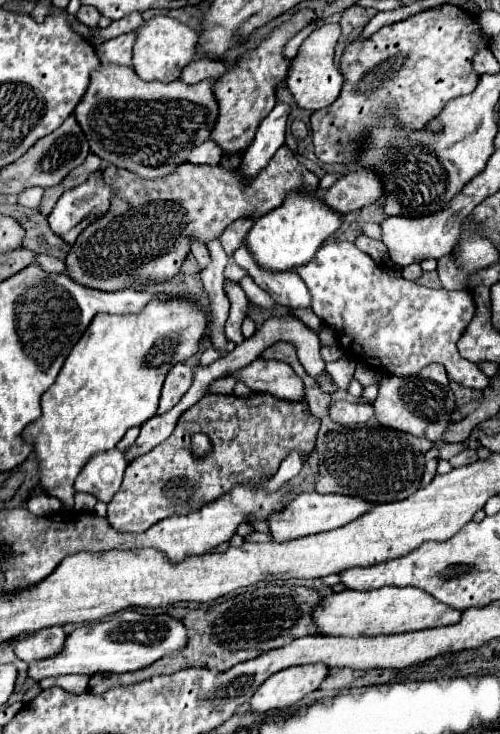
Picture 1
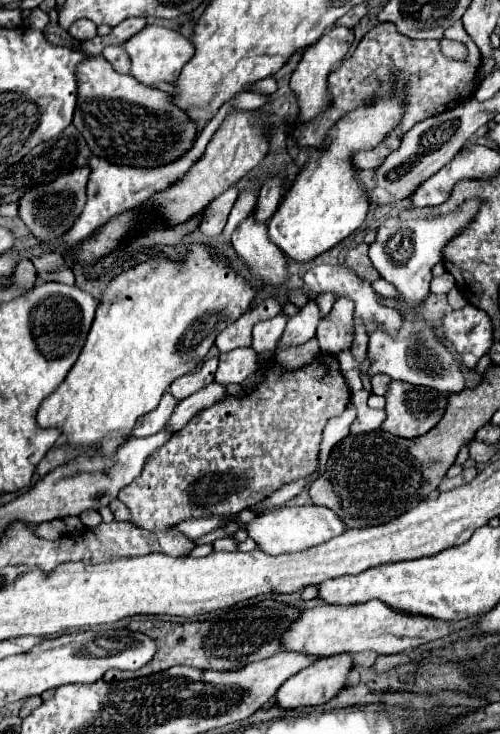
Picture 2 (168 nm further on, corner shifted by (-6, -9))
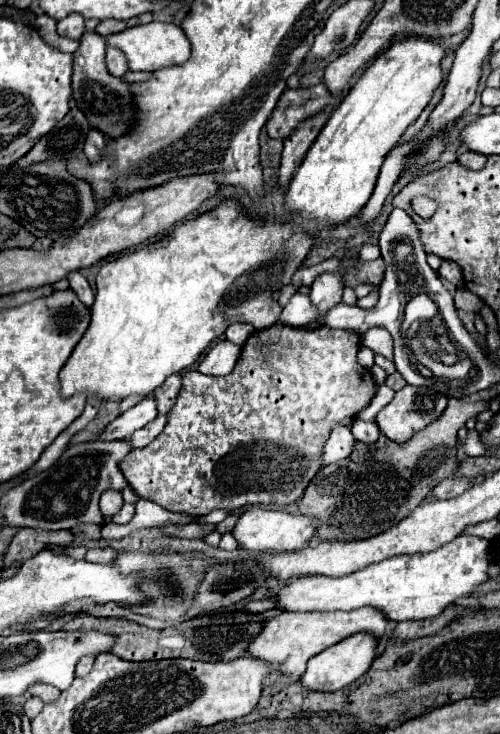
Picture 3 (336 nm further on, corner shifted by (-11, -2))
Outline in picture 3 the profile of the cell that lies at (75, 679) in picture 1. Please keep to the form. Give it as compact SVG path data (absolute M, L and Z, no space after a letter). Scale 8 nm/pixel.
M34 684L32 688L28 688L32 696L38 696L42 702L54 702L58 696L60 696L60 690L58 688L52 688L50 684Z

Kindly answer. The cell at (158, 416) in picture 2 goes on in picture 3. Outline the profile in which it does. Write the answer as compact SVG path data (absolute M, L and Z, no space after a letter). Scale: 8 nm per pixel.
M144 398L142 402L138 402L136 406L132 406L130 410L126 410L124 414L120 414L114 422L110 422L104 430L104 434L100 436L102 440L120 440L120 438L130 438L136 430L144 428L148 422L152 422L158 416L158 408L156 408L156 400L154 398Z

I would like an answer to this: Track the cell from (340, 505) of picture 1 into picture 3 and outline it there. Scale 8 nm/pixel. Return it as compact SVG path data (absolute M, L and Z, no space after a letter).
M248 508L236 528L232 530L234 538L240 542L242 548L250 552L288 552L288 550L300 550L304 548L318 532L320 518L316 516L306 516L306 514L290 514L284 510L266 510L266 508Z

